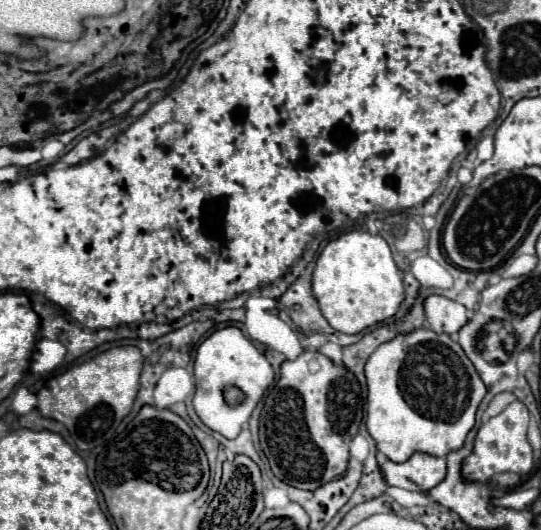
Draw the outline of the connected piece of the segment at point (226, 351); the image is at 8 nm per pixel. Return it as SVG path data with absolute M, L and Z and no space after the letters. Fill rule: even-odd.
M226 327L214 331L196 351L194 361L194 377L196 377L196 395L194 395L194 411L200 421L212 431L236 439L242 427L248 423L256 403L262 399L264 391L274 381L274 371L266 361L264 353L260 353L238 327ZM236 387L244 393L244 401L238 405L226 403L226 389Z

